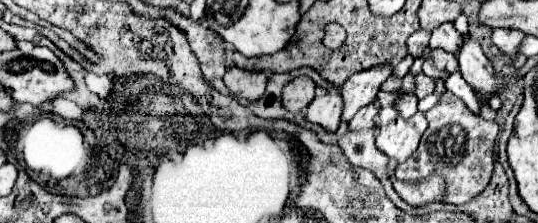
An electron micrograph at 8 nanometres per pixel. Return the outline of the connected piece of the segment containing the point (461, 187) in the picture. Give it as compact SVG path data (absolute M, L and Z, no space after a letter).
M443 92L439 102L425 112L429 128L425 130L417 152L395 168L397 180L419 182L421 178L437 172L447 180L445 200L451 204L465 204L487 188L487 182L493 174L493 146L499 132L497 122L487 122L481 116L475 116L467 110L461 98L451 92Z

